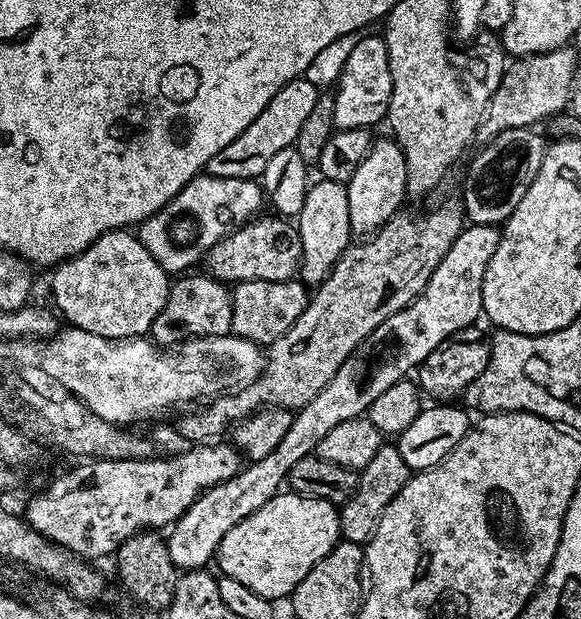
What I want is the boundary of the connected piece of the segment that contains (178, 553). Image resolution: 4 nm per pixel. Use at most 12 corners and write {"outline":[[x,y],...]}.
{"outline":[[471,224],[429,284],[294,411],[281,444],[170,527],[204,569],[337,424],[364,417],[453,332],[480,321],[499,226]]}

